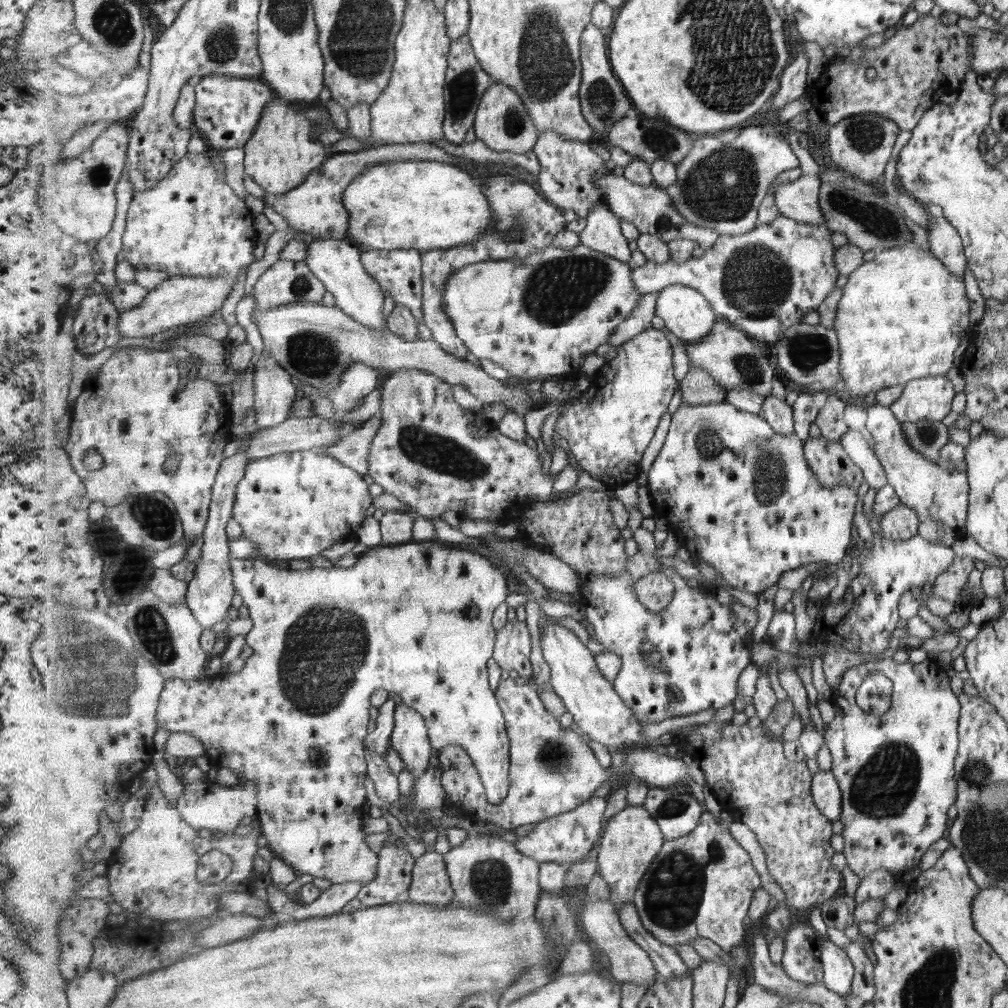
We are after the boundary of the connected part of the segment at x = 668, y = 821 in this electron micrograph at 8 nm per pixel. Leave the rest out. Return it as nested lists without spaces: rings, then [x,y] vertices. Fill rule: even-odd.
[[[658,787],[650,788],[643,806],[651,814],[651,817],[658,821],[666,841],[678,840],[694,832],[706,812],[705,805],[699,804],[695,800],[695,796],[691,796],[691,794],[675,794],[675,792],[669,792],[669,790],[663,790],[663,788]]]

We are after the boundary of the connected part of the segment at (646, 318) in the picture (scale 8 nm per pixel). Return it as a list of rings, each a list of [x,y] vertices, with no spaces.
[[[660,292],[643,295],[633,312],[622,324],[615,328],[614,334],[608,338],[611,346],[621,346],[632,340],[637,334],[653,329],[652,321],[656,316],[657,302]]]

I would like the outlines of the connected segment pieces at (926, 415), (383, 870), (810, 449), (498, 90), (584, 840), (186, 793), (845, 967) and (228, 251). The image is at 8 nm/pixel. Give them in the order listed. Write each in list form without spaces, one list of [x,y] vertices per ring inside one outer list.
[[[945,375],[911,379],[900,389],[899,398],[888,406],[899,422],[923,419],[945,422],[945,414],[950,414],[949,404],[955,392]]]
[[[394,840],[381,847],[378,857],[375,880],[363,886],[357,895],[362,909],[410,900],[416,858]]]
[[[823,436],[809,438],[805,444],[807,462],[823,488],[847,486],[859,488],[863,484],[863,470],[855,465],[840,442],[829,441]]]
[[[492,84],[485,92],[474,122],[476,138],[485,141],[485,144],[497,152],[515,152],[525,154],[534,150],[538,143],[539,130],[535,120],[531,118],[531,112],[527,110],[527,104],[523,98],[514,92],[511,86]]]
[[[592,797],[581,807],[575,808],[575,811],[537,823],[527,836],[517,838],[514,843],[516,848],[525,856],[533,856],[541,864],[559,862],[569,866],[587,858],[587,855],[594,851],[595,844],[601,842],[599,832],[601,832],[603,812],[607,808],[607,799]]]
[[[204,779],[184,784],[183,794],[178,799],[182,818],[193,828],[207,828],[210,831],[218,830],[224,834],[233,834],[241,820],[245,817],[255,818],[258,815],[258,787],[255,782],[247,781],[244,785],[220,786],[213,780]]]
[[[830,940],[823,941],[821,949],[825,970],[824,984],[842,997],[850,995],[855,966],[846,949],[835,946]]]
[[[190,150],[171,169],[167,178],[161,179],[155,187],[137,191],[129,207],[127,227],[123,234],[123,250],[125,258],[136,267],[162,270],[171,277],[189,275],[195,277],[215,278],[231,275],[237,280],[243,268],[253,264],[253,246],[258,240],[253,214],[245,206],[245,199],[239,198],[235,190],[227,184],[225,173],[219,173],[212,157],[205,153],[192,153]]]

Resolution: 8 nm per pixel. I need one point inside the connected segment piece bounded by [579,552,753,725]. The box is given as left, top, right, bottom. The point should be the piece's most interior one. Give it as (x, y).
(704, 648)

